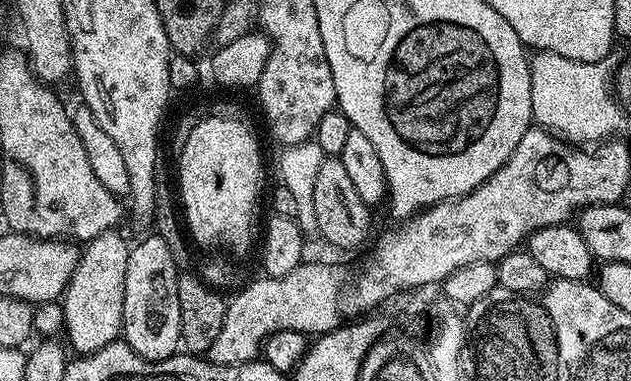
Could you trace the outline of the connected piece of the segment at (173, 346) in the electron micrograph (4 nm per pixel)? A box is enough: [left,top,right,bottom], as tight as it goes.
[121,233,181,363]

